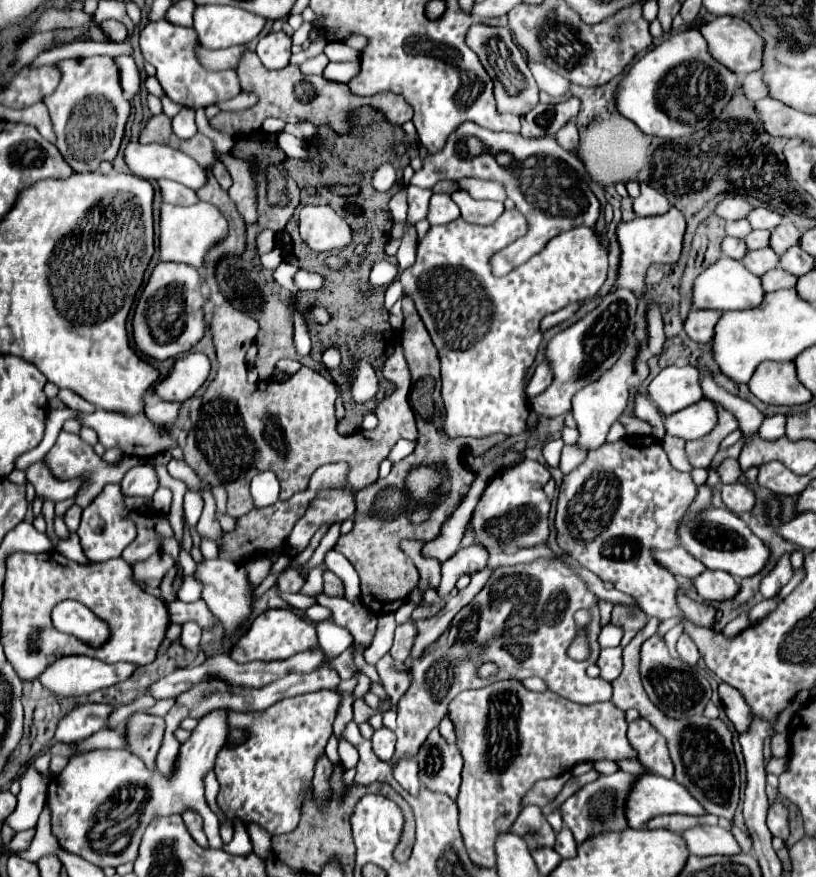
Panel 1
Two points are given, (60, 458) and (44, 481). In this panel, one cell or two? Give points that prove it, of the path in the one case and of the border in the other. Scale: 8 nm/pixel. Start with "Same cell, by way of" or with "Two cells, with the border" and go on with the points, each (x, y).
Two cells, with the border (44, 459), (48, 468), (51, 468), (57, 479), (84, 478), (83, 486), (74, 498)

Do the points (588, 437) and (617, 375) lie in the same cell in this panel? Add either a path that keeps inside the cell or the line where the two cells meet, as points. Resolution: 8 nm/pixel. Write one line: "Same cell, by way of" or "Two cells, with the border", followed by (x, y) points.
Same cell, by way of (594, 403)

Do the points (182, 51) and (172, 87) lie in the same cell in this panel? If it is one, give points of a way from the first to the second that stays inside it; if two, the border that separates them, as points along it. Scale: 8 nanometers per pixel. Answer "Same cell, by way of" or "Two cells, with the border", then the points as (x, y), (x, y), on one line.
Same cell, by way of (176, 69)

